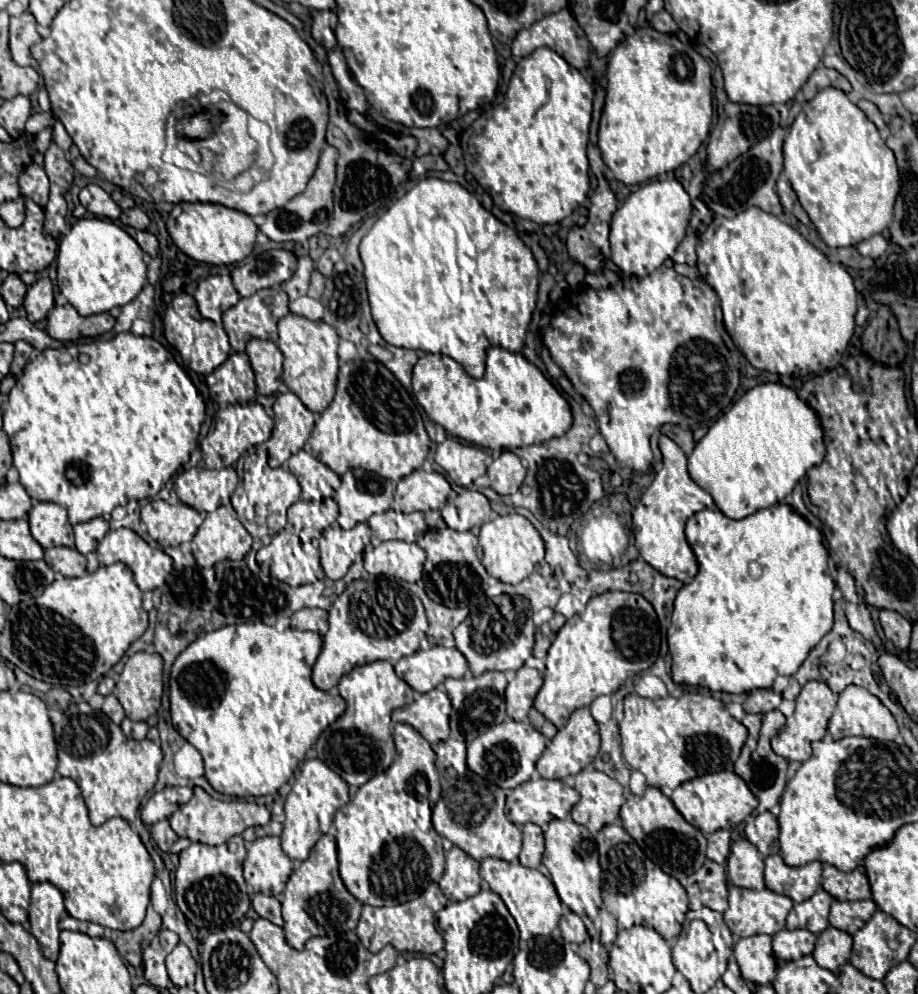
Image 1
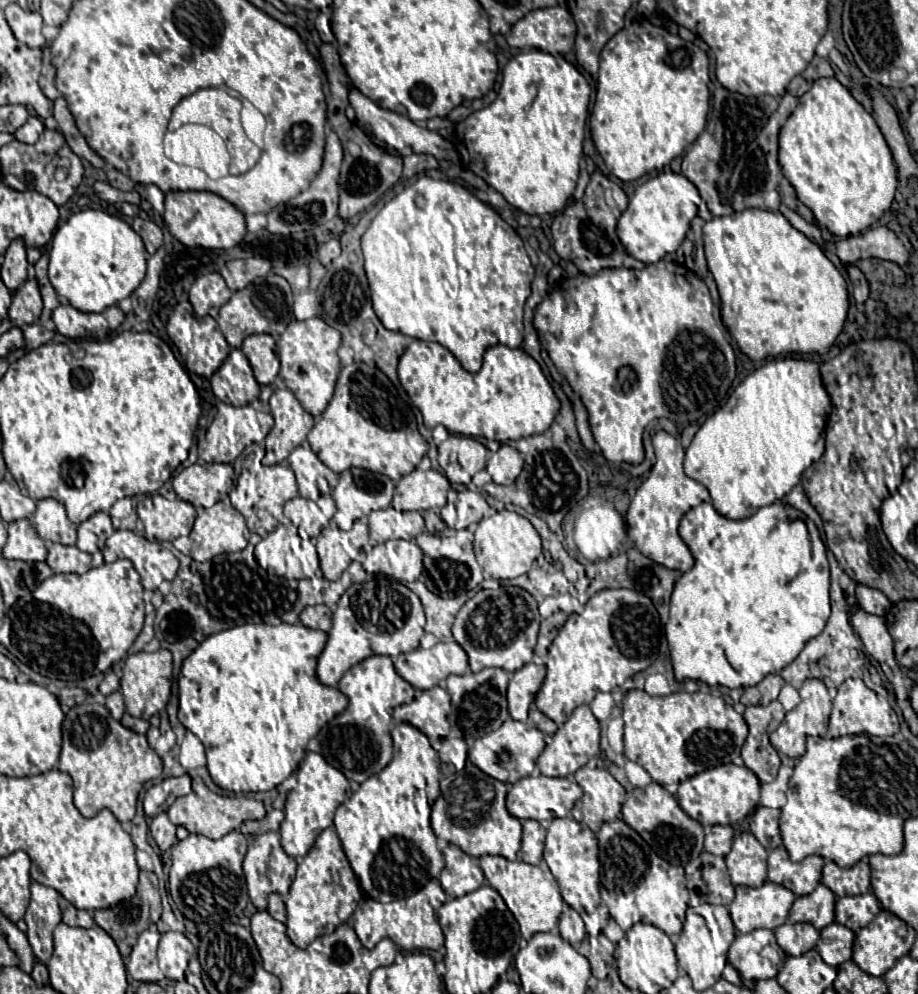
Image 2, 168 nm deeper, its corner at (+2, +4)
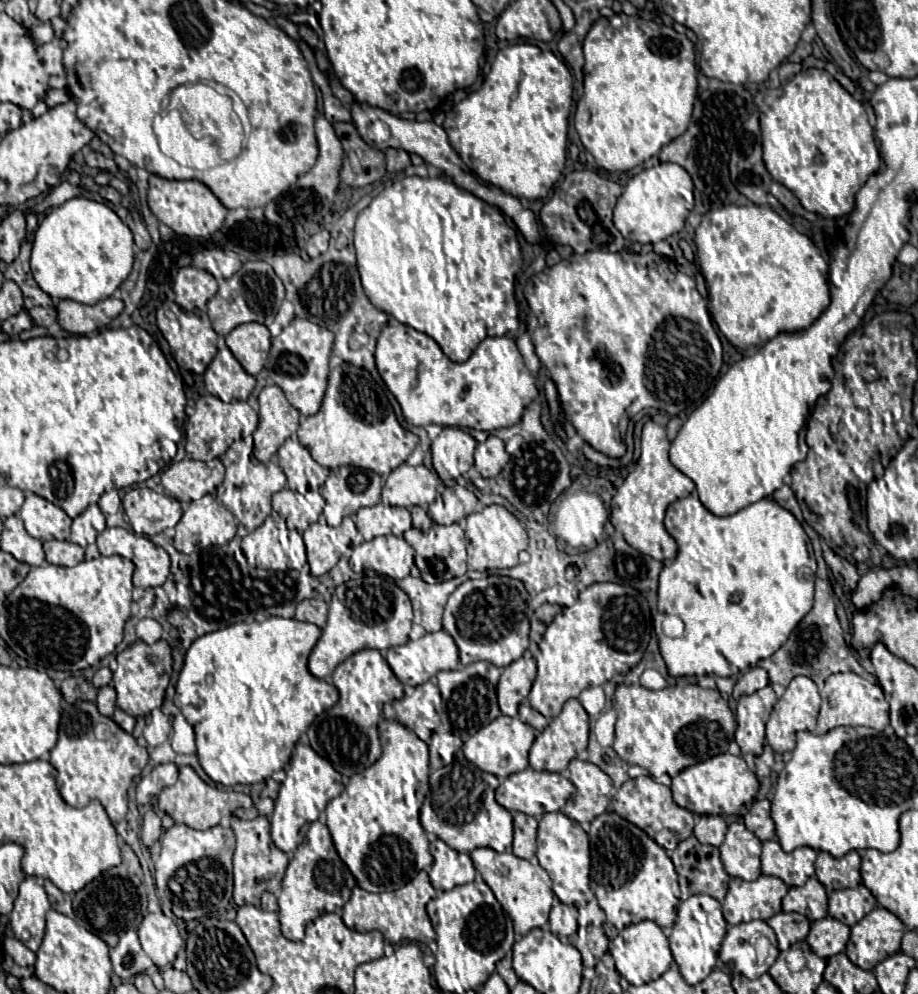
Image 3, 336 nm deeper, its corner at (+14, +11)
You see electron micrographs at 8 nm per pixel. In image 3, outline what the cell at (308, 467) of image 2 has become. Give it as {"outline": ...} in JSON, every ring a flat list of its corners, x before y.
{"outline":[[296,436,288,438,280,446,280,450,278,450,278,464,280,464,280,468,284,470,284,474,288,478,288,488,294,490,294,492,300,492,300,494,304,494,308,490,308,478,306,478,306,470,308,468,316,474,320,484,328,476,328,470,314,462,310,452,296,440]]}

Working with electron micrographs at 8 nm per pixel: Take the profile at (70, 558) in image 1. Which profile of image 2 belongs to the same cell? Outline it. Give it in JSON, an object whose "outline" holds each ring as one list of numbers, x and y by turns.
{"outline":[[54,543,48,547,46,563,54,573,86,573,92,565,92,555,80,551,78,547,66,547]]}

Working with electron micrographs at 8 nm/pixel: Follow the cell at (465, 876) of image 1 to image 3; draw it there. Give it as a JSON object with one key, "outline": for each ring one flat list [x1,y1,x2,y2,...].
{"outline":[[436,838,430,846,434,856,434,864,430,868,430,882,436,890,452,890,454,886,474,880,476,870,468,854,456,852,440,838]]}

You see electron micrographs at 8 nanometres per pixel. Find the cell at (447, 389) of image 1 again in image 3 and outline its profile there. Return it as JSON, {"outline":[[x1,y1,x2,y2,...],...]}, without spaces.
{"outline":[[390,322,376,344,376,368,388,390,402,406,408,424,458,426,492,432,518,424,524,408,538,396,536,378,526,368,512,338,486,338,472,356,458,364,446,358,440,346,426,334]]}

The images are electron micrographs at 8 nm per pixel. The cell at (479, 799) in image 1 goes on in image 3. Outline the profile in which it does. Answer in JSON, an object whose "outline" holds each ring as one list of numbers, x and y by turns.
{"outline":[[458,752,452,764,430,774,430,794,420,808,420,822,424,830,436,834,458,852,468,854,482,846,506,852,512,846,512,816,494,800,496,788,498,778,494,774,482,772,470,764,462,752]]}

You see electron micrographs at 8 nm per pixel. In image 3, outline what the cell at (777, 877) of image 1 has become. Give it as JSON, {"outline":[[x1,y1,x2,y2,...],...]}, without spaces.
{"outline":[[776,840,762,842,762,874,780,878,786,886,802,886,810,876,814,876,816,852,812,848,796,848,794,852,784,852]]}

